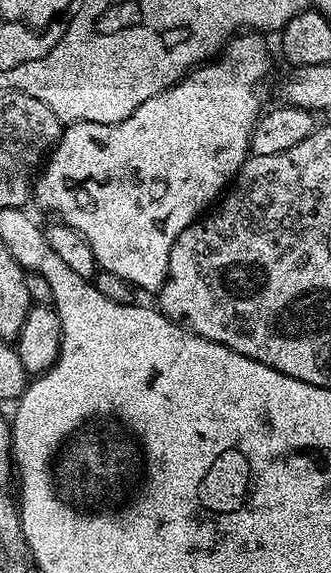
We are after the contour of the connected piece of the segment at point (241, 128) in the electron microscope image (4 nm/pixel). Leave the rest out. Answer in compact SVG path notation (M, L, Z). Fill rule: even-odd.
M253 30L235 34L226 41L221 53L209 62L198 65L197 68L186 73L185 77L177 84L166 88L160 94L148 98L128 118L124 118L119 124L101 124L100 122L84 122L77 120L74 124L65 125L62 129L62 137L54 145L53 152L46 157L34 182L32 193L33 203L39 204L46 212L51 212L51 217L57 218L61 223L72 226L92 246L92 254L96 258L99 269L104 272L116 274L116 278L124 278L126 283L135 289L157 293L162 287L168 274L168 258L174 245L174 240L180 238L180 234L203 215L229 189L235 174L240 166L251 155L250 135L254 133L254 123L263 115L262 95L266 92L266 75L270 72L270 56L266 53L266 44L261 35Z

